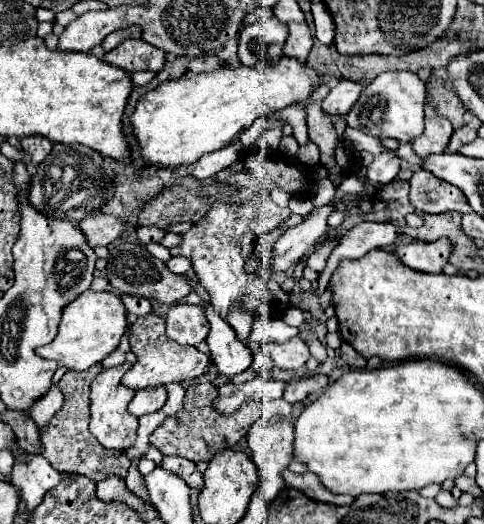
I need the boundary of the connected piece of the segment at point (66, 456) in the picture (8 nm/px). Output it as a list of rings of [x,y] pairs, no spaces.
[[[95,363],[93,367],[77,373],[77,371],[67,371],[61,381],[59,389],[63,393],[63,407],[53,415],[49,425],[39,429],[39,441],[41,441],[41,455],[49,459],[49,463],[57,471],[71,471],[71,473],[81,473],[89,477],[91,481],[99,483],[107,477],[127,477],[127,471],[131,467],[131,459],[127,457],[125,451],[111,451],[105,449],[93,435],[89,433],[89,389],[91,381],[101,373],[103,365]]]

